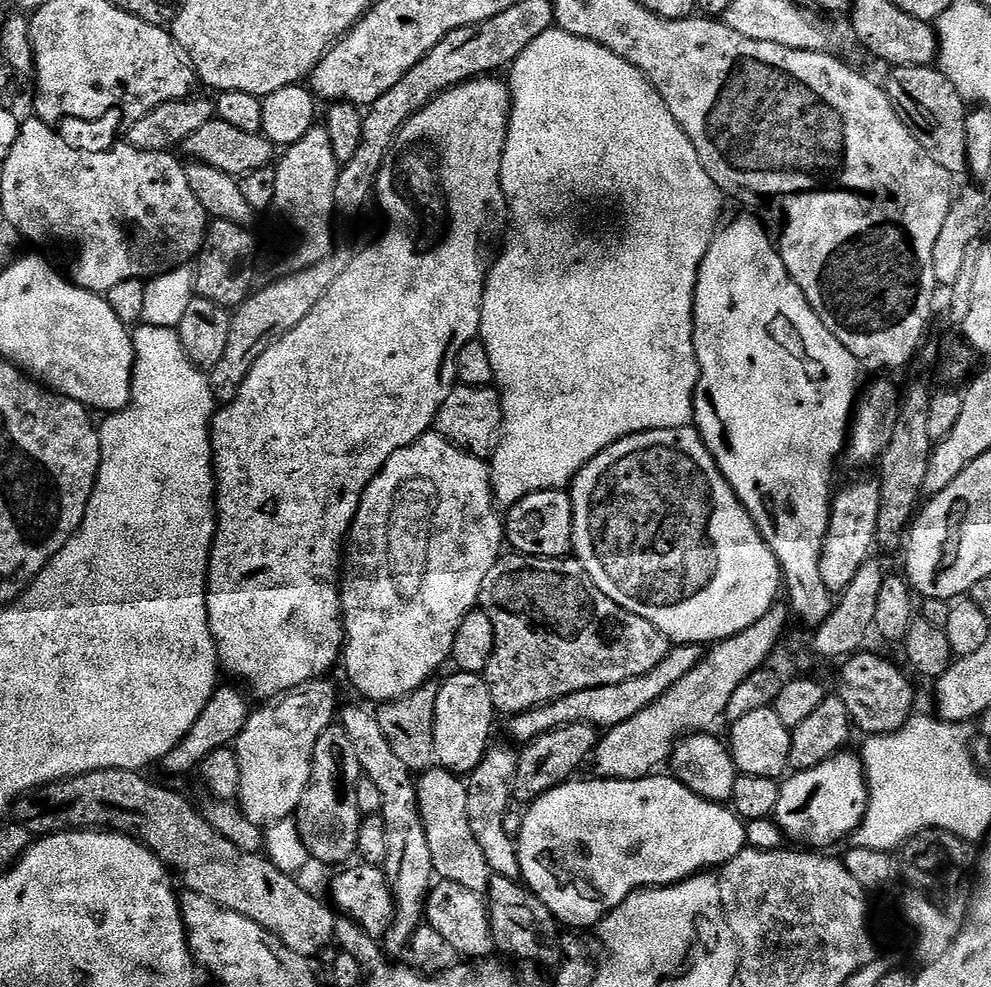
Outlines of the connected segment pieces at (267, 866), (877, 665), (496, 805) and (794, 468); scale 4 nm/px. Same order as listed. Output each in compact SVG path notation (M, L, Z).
M94 770L81 776L69 776L66 780L55 780L52 784L44 784L33 792L21 796L12 806L11 819L18 826L32 832L33 837L43 838L56 836L60 832L117 832L120 836L128 836L139 844L147 846L165 868L171 870L184 883L183 887L194 894L202 894L202 898L210 898L218 906L226 910L234 910L234 914L242 914L250 918L250 922L258 922L278 942L290 946L294 954L309 958L319 957L335 941L337 913L327 903L324 904L316 896L311 896L295 875L278 870L271 860L263 855L255 856L249 852L238 850L234 842L226 842L222 834L218 834L206 822L203 811L195 808L190 801L171 792L168 788L159 788L151 784L139 771L130 770Z
M861 650L839 665L840 677L836 680L835 695L842 698L853 725L859 731L861 728L864 734L881 736L887 732L897 732L913 715L912 703L916 700L916 692L908 681L907 671L900 672L898 665L868 651Z
M491 745L482 762L469 773L466 780L468 820L472 833L482 847L482 852L493 875L519 879L520 859L517 856L515 839L506 834L504 816L512 806L514 778L517 776L517 758L519 753L508 746Z
M744 216L741 220L736 220L733 224L725 223L717 231L712 245L706 250L706 258L702 258L702 266L698 270L696 279L696 297L692 307L692 325L694 326L694 350L698 358L700 367L700 380L696 383L696 397L692 400L692 410L694 413L694 427L699 432L704 445L710 450L718 470L730 482L734 494L742 502L742 506L750 514L750 518L756 524L756 529L762 534L782 573L782 584L788 587L788 600L791 611L800 615L800 620L804 624L818 626L830 618L834 603L833 593L826 590L822 583L822 574L818 574L818 562L820 561L820 551L824 535L828 529L828 513L834 499L834 487L832 488L832 467L836 464L836 459L841 459L842 453L846 448L846 433L850 428L850 421L854 415L854 405L858 400L856 392L856 372L858 365L854 354L822 326L818 314L806 302L806 294L790 278L786 266L780 257L780 249L770 237L764 233L764 228L752 216Z

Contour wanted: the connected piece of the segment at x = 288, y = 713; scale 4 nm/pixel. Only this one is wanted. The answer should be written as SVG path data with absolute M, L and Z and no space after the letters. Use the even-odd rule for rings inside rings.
M316 679L299 690L293 690L271 702L265 703L251 713L246 726L236 739L235 749L240 771L240 795L238 803L246 818L258 827L267 829L280 820L287 820L295 813L302 802L302 794L306 794L306 786L310 782L310 770L314 758L314 746L318 738L322 738L322 730L326 730L338 716L336 704L336 688L327 684L327 679Z

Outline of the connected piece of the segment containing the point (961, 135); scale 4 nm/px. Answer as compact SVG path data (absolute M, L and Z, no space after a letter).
M936 66L922 68L893 67L888 76L886 91L898 118L918 138L918 146L938 162L945 170L954 174L968 172L966 158L966 118L969 109L966 102L954 90L954 82L946 78L946 74Z

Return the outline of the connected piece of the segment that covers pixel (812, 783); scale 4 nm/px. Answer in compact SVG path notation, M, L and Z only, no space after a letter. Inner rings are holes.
M845 750L822 762L822 766L789 775L781 783L774 822L789 841L801 840L801 845L824 850L827 844L851 837L860 828L867 805L868 779L864 777L863 759Z

